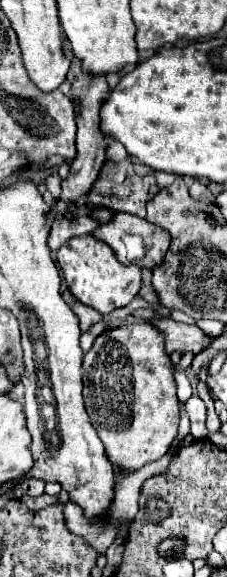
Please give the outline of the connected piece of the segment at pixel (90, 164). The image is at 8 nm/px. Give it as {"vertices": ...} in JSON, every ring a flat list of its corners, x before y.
{"vertices":[[65,40,65,56,71,60,71,70,67,74,67,80,71,82,71,100,77,104,77,110,75,110,75,122,77,122,77,156,71,164,71,172,67,176,67,180,61,184,63,192,61,192,61,200,57,200,55,204,55,210,65,214,69,204,71,202,77,202,81,200,93,186,93,182,97,180,107,156,105,156,105,150,107,150,107,138,105,134,101,132,99,128,99,110,103,106,103,102,107,100,107,94,109,94,109,88,107,88,107,82,103,76,89,76,81,70,81,62,79,58,73,56,71,48,69,48,69,42]]}

